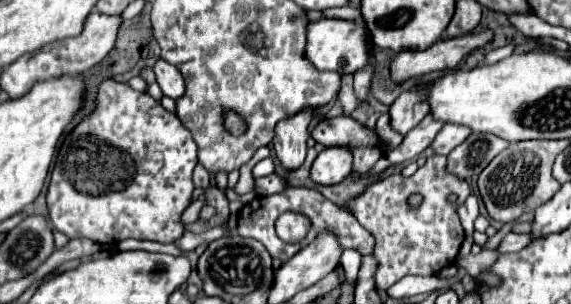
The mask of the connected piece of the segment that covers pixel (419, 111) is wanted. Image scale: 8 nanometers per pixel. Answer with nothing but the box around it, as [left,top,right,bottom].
[390,88,430,136]

